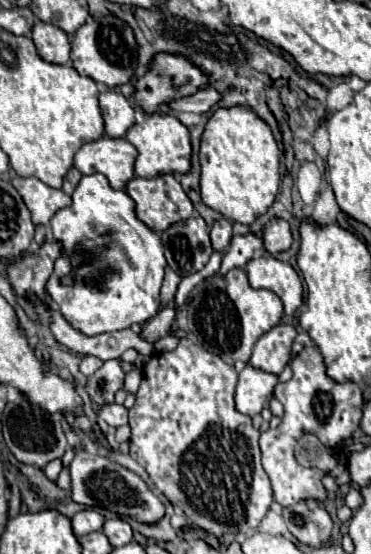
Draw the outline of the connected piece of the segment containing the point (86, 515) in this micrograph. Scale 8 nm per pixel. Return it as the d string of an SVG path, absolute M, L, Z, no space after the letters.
M84 509L80 513L76 513L72 517L72 527L74 527L74 533L78 537L86 535L86 533L92 533L92 531L100 531L102 525L104 525L104 515L94 511L94 509Z

